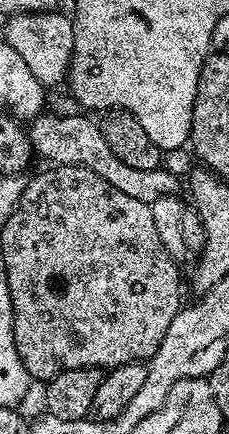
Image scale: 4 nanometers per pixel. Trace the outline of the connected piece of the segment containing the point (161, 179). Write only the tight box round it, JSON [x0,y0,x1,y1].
[29,112,179,204]

